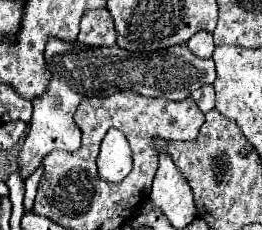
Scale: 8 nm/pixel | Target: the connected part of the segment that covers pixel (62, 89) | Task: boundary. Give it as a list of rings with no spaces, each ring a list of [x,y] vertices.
[[[50,37],[46,43],[46,67],[52,77],[46,91],[32,101],[34,113],[30,129],[18,153],[22,181],[42,165],[42,159],[50,151],[76,151],[80,147],[80,129],[74,125],[72,115],[86,97],[112,95],[116,91],[128,89],[144,97],[166,97],[172,101],[182,101],[190,97],[192,91],[200,89],[202,85],[212,85],[216,79],[214,61],[198,59],[186,45],[176,45],[154,53],[130,53],[126,49],[118,49],[116,45],[86,47],[82,43],[66,43]]]

